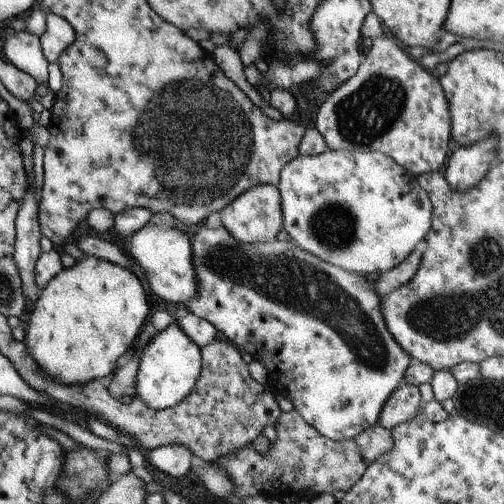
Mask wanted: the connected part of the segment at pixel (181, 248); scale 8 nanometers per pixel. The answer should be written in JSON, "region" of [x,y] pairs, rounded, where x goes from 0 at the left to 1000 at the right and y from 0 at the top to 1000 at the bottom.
{"region":[[[302,444],[288,446],[260,472],[242,474],[242,488],[250,500],[286,534],[302,579],[329,599],[369,605],[379,593],[393,587],[393,556],[383,524],[383,494],[377,468],[349,450],[317,454]]]}

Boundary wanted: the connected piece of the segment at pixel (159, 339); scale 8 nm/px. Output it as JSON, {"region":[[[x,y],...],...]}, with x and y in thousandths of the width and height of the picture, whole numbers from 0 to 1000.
{"region":[[[351,639],[306,667],[290,687],[274,692],[274,700],[278,716],[270,742],[268,786],[298,812],[313,815],[359,800],[399,750],[399,690],[351,647]]]}

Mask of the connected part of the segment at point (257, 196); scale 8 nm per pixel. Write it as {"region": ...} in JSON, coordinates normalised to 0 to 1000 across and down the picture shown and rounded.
{"region":[[[516,365],[496,373],[464,395],[452,411],[437,419],[440,444],[458,468],[484,482],[532,480],[548,474],[563,450],[563,417],[558,405],[558,381],[550,367]]]}

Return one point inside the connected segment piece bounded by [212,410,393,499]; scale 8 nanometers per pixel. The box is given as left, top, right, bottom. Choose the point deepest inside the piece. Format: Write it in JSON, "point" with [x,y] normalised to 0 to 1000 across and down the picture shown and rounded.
{"point":[597,917]}

